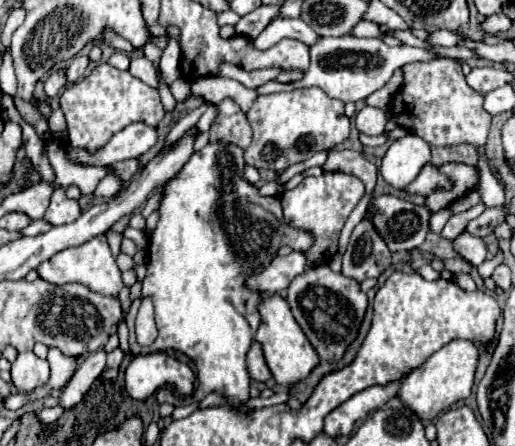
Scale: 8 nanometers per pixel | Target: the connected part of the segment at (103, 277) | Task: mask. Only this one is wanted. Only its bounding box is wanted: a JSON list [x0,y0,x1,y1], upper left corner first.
[36,235,122,295]

